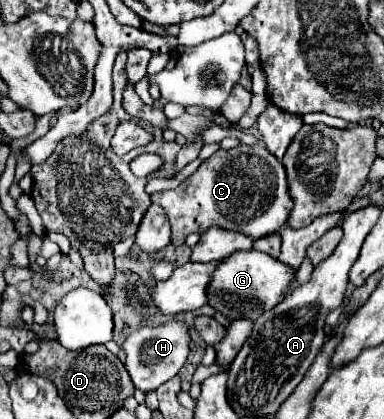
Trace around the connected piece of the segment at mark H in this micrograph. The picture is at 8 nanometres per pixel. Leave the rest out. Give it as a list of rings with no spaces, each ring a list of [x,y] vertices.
[[[179,319],[167,321],[167,323],[157,325],[157,327],[141,327],[141,329],[133,331],[123,341],[121,349],[125,353],[125,367],[131,375],[131,381],[135,383],[135,387],[139,387],[141,391],[147,393],[147,391],[157,389],[161,383],[169,381],[171,377],[175,377],[187,361],[189,341],[191,341],[189,329]]]

